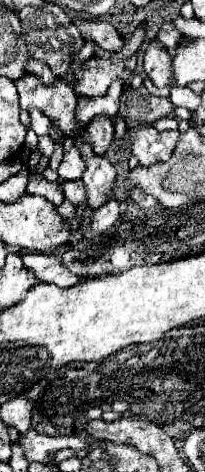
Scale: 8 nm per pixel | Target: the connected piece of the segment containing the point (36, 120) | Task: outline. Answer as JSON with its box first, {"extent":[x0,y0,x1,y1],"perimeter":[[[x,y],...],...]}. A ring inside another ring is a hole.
{"extent":[29,109,51,137],"perimeter":[[[29,109],[29,117],[31,117],[31,129],[43,137],[43,135],[49,135],[49,125],[51,121],[39,111],[39,109]]]}

